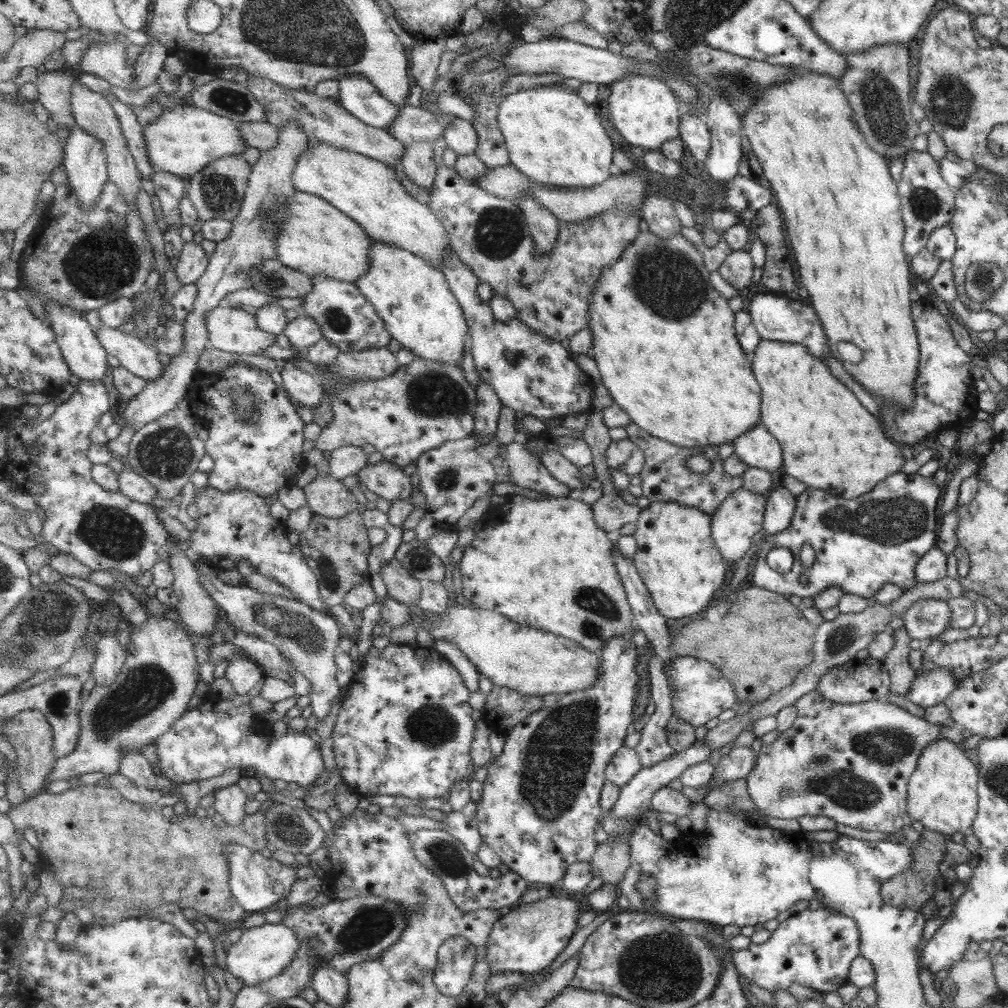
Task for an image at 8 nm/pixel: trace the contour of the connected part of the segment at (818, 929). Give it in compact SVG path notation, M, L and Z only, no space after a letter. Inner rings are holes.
M829 909L802 910L793 914L771 933L764 944L751 943L749 948L733 954L734 965L749 982L774 993L794 982L820 993L836 992L848 982L849 968L860 955L859 931L853 918Z

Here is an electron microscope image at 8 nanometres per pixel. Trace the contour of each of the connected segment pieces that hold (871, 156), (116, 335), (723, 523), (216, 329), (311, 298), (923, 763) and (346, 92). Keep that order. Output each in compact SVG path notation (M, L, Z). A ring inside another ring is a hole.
M787 66L788 69L792 69L792 78L788 78L788 80L784 80L784 82L780 82L780 84L772 84L764 94L760 94L760 98L754 102L754 106L752 108L748 108L746 110L746 116L742 116L742 124L743 124L743 132L748 137L748 141L750 141L750 145L752 145L752 150L756 153L756 157L758 157L758 161L760 161L760 165L762 165L762 170L764 173L764 177L766 180L770 181L770 188L774 191L774 196L776 196L776 206L781 210L780 216L783 218L783 221L786 222L786 234L788 234L788 240L790 240L790 244L792 244L792 250L794 250L794 256L796 256L796 264L798 264L798 274L800 274L800 285L804 286L806 290L808 290L809 300L808 303L814 308L814 312L816 312L821 324L822 328L824 328L824 334L826 334L826 340L828 340L829 346L833 351L837 348L838 342L841 340L845 340L846 342L852 342L852 344L856 344L860 350L862 350L863 359L859 363L850 363L845 361L843 358L839 357L839 361L842 362L844 368L848 370L849 374L856 374L856 376L852 376L868 394L872 394L875 399L879 399L882 403L885 403L888 407L892 409L897 409L898 413L906 413L907 409L912 409L915 397L917 384L916 384L916 376L918 376L918 364L920 364L920 347L918 347L918 337L916 334L916 325L914 325L914 319L912 319L912 315L910 315L910 310L912 306L912 298L910 298L910 290L914 287L915 281L912 277L912 271L910 271L910 263L909 257L906 256L906 253L903 249L903 240L905 235L905 226L902 220L902 212L900 212L900 199L897 194L897 184L894 182L892 176L890 176L890 170L888 168L889 162L886 161L886 158L882 158L880 154L876 154L874 150L864 142L864 136L860 130L858 130L858 124L856 124L856 120L854 119L854 112L852 112L852 108L850 108L850 104L848 104L848 98L844 96L844 92L840 90L839 80L836 78L832 78L832 76L826 76L826 74L816 74L816 72L810 72L810 70L804 70L804 68L794 68L794 66Z
M104 324L97 334L110 355L116 356L124 367L146 378L147 382L160 380L166 374L167 366L160 360L159 351L152 350L148 341L135 332L123 332Z
M746 488L734 490L731 496L711 516L711 536L716 541L720 554L726 560L736 564L753 543L753 536L763 529L764 505L766 495L754 494Z
M223 304L208 313L212 346L238 354L264 355L264 349L277 346L277 336L262 329L255 314Z
M328 275L314 277L314 289L306 295L303 309L300 311L316 319L322 326L324 336L330 338L341 352L362 352L368 349L388 347L392 342L392 333L388 330L376 305L360 290L357 283Z
M943 737L934 739L922 749L916 770L908 781L908 816L942 834L968 834L977 814L978 781L979 770L961 746Z
M365 74L346 76L341 81L341 95L337 99L362 122L380 128L390 128L402 114L403 106L388 99Z

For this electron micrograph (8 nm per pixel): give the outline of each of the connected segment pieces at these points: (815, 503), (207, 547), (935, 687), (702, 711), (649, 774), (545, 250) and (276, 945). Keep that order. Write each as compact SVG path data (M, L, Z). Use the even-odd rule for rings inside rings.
M902 472L891 474L881 480L872 490L856 498L844 498L828 491L806 487L798 496L795 496L795 510L792 521L787 530L772 537L764 537L760 545L760 552L754 566L753 584L764 587L766 590L781 594L800 596L806 603L826 587L840 585L846 594L856 594L872 600L875 594L886 584L891 582L898 585L903 591L912 588L918 583L914 567L922 555L937 543L938 526L936 510L938 510L938 497L940 486L932 477L924 477L918 473L904 474ZM802 544L810 544L815 552L815 560L810 567L800 562ZM773 548L788 548L794 555L794 562L790 572L784 574L767 570L765 558ZM808 576L808 584L801 585L799 577Z
M209 484L206 489L197 490L190 509L198 526L192 531L192 542L181 542L180 547L192 557L192 560L207 560L220 571L241 571L240 563L248 559L254 565L254 572L276 580L292 591L300 601L310 604L315 611L326 614L331 610L321 594L320 577L312 570L302 546L290 542L286 524L272 516L270 505L266 504L263 495L252 490L224 492Z
M935 668L919 673L906 694L908 700L926 708L943 703L957 687L956 676L949 668Z
M676 656L671 666L665 666L673 688L675 714L694 726L704 726L709 719L716 718L724 710L735 708L739 700L732 682L722 675L710 662L693 656Z
M698 740L692 748L684 750L676 754L674 758L670 760L664 760L656 766L650 768L643 768L633 779L630 784L623 787L623 791L616 803L616 806L611 811L608 811L608 816L618 816L622 819L624 818L634 818L634 816L645 817L647 812L652 809L652 801L654 800L654 795L658 793L661 788L668 787L671 785L678 785L680 783L680 778L688 770L688 768L700 763L708 762L708 757L712 753L712 748L706 746L704 740Z
M534 194L524 195L518 207L526 214L531 233L536 239L538 254L548 256L560 237L560 219L542 201L538 201Z
M265 924L243 930L241 939L227 954L228 970L248 987L255 987L286 972L296 959L302 942L290 926Z

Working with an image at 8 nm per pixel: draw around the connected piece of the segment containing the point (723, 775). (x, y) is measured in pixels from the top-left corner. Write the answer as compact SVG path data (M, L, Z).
M751 747L732 748L728 754L721 757L715 766L716 775L713 776L708 790L716 788L722 782L730 782L747 777L756 764L757 754Z

